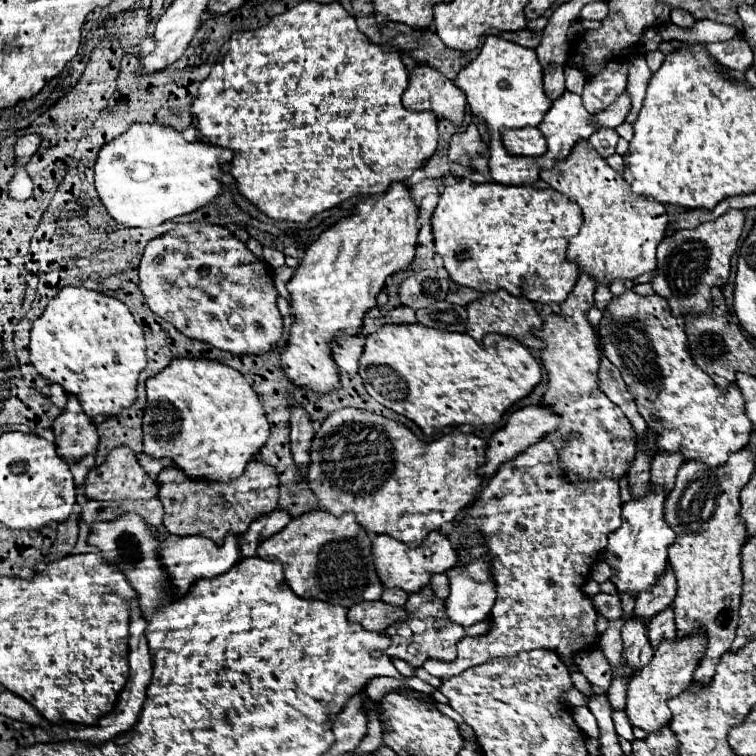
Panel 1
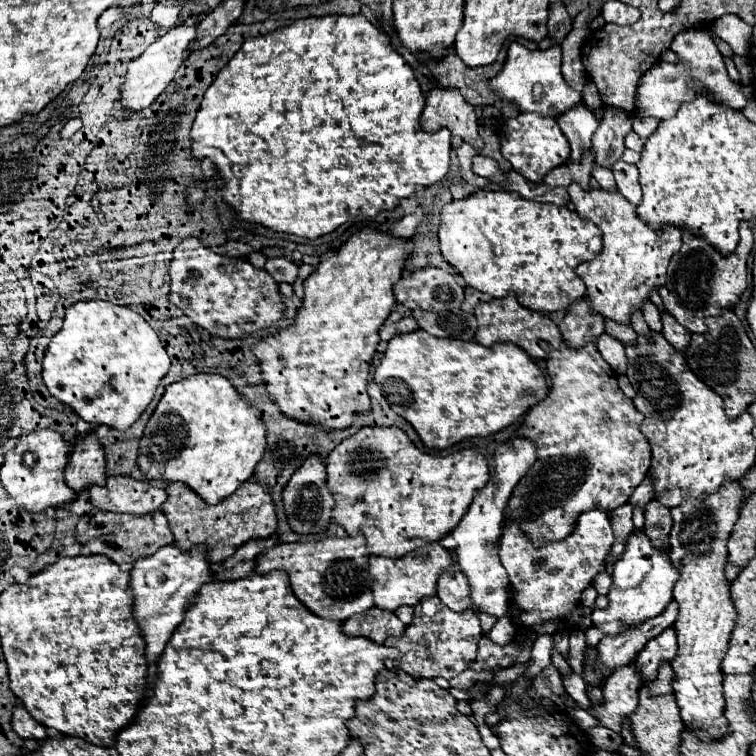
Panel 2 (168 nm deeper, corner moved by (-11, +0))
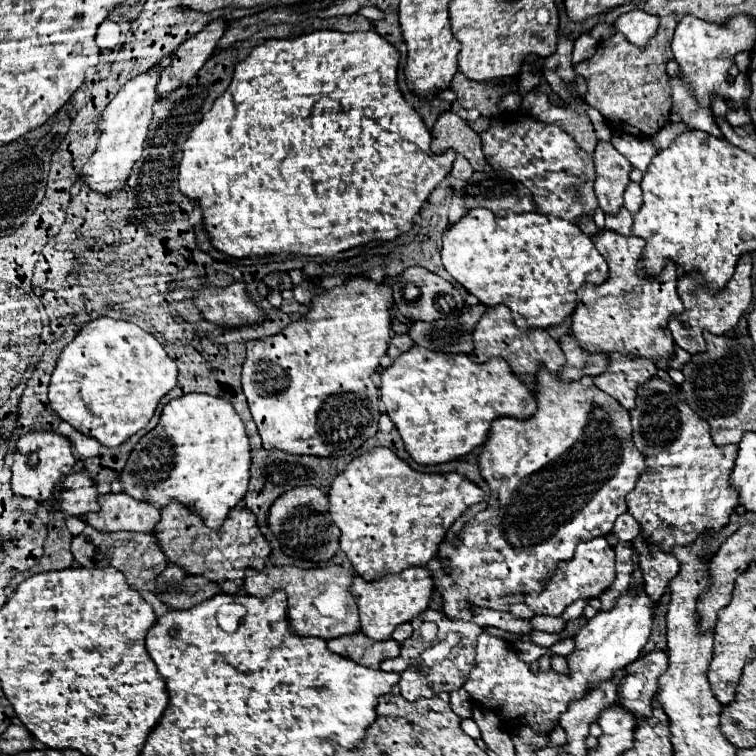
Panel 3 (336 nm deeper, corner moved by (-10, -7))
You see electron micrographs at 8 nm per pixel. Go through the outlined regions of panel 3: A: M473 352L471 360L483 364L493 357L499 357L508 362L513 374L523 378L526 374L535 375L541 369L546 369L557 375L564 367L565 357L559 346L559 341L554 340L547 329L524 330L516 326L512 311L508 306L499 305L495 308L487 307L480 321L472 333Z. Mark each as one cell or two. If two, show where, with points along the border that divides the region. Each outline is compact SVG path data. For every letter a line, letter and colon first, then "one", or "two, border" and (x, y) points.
A: one

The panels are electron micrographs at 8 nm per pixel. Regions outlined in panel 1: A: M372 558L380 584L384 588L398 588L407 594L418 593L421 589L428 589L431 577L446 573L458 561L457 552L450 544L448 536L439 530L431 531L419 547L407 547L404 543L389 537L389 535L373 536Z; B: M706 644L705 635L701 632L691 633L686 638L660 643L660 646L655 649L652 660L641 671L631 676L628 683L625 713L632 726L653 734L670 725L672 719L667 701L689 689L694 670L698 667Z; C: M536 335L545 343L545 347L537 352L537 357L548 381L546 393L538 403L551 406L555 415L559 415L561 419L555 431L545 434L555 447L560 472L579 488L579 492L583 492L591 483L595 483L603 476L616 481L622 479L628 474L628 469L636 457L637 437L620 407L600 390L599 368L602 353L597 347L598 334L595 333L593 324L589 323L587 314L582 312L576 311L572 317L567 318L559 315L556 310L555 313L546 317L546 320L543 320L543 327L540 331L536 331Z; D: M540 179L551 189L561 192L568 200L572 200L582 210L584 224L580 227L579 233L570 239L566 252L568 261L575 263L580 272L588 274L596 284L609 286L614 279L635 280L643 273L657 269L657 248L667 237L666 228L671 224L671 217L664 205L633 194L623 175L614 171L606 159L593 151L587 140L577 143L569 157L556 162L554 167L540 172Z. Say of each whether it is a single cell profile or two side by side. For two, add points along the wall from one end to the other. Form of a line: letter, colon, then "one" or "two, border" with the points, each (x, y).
A: one
B: one
C: one
D: one

